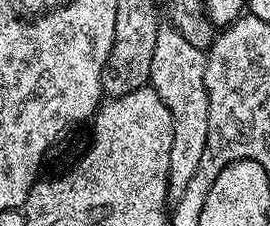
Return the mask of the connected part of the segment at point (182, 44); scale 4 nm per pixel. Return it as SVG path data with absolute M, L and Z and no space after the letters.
M158 27L155 38L155 55L151 58L149 84L163 98L167 110L171 110L173 133L171 134L171 162L167 166L167 190L170 201L183 198L187 182L195 178L199 161L207 150L207 126L209 125L209 103L205 85L205 58L202 49L191 46L178 28Z

